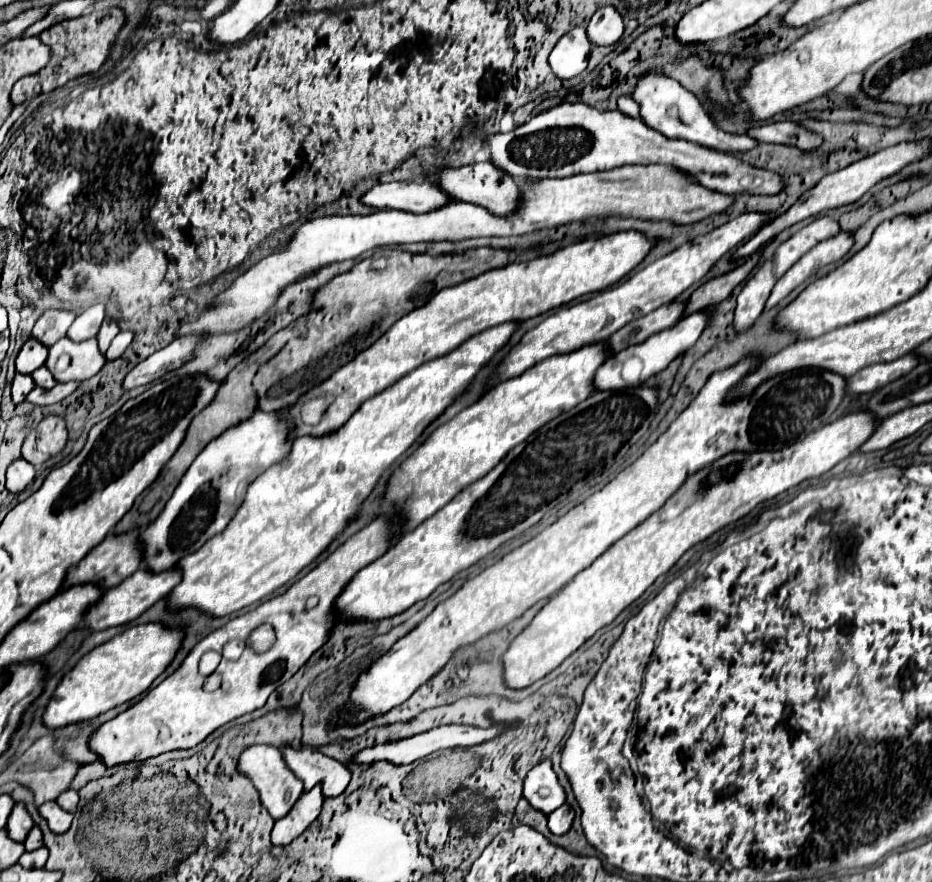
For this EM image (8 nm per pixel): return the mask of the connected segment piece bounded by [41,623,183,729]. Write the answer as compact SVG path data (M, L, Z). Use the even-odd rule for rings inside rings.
M147 623L129 627L115 635L111 641L97 645L87 655L83 655L71 671L63 675L43 711L43 725L49 729L59 729L71 723L89 721L141 695L171 663L181 641L181 629L165 629L161 623Z

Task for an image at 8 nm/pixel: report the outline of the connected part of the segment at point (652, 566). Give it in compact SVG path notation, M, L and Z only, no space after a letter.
M857 411L823 425L803 441L779 451L735 451L689 475L661 509L613 543L593 565L577 573L573 581L551 597L533 621L511 641L509 649L501 655L505 687L523 689L549 675L601 627L613 623L615 617L639 599L659 575L667 573L687 549L705 541L715 531L723 529L723 525L745 517L757 503L767 501L809 477L823 475L839 461L853 455L865 439L869 439L873 425L877 425L873 415Z

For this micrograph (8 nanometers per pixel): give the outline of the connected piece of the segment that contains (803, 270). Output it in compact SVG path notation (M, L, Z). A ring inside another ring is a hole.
M841 231L839 235L833 235L825 241L821 241L819 245L815 245L811 251L807 251L803 255L801 261L797 261L773 287L771 297L767 299L765 309L769 311L771 307L775 307L783 297L787 297L797 285L801 285L803 281L807 281L811 275L815 275L821 267L839 261L841 257L845 257L845 253L853 247L855 239L853 233Z

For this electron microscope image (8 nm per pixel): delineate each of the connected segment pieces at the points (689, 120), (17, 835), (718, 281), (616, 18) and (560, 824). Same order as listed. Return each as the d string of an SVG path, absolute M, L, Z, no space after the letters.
M647 73L635 93L633 99L641 105L641 119L643 123L647 123L647 127L663 133L665 137L673 137L673 139L685 139L709 149L717 149L717 151L727 151L727 153L747 153L751 149L755 149L759 145L759 141L751 139L749 135L731 135L725 133L721 129L717 129L707 111L701 107L699 99L689 93L687 89L683 89L675 79L669 79L665 75L657 75L657 73Z
M17 803L9 815L9 821L7 821L7 835L13 839L13 841L25 841L25 835L29 833L29 829L33 827L33 819L29 817L27 809L23 803Z
M751 255L745 265L739 265L737 269L733 269L733 271L721 275L721 277L711 279L709 283L701 285L701 287L689 297L689 303L685 305L683 317L691 315L691 313L697 313L697 311L703 311L703 309L709 309L709 307L721 303L723 299L727 299L727 297L731 295L733 287L739 285L739 283L749 275L749 271L751 271L753 265L757 263L757 259L759 259L759 255Z
M601 7L587 25L587 37L593 45L613 45L623 35L623 17L613 7Z
M565 803L561 805L559 809L555 809L551 815L549 815L549 829L551 833L555 835L565 835L569 829L571 829L571 823L575 819L575 811Z

